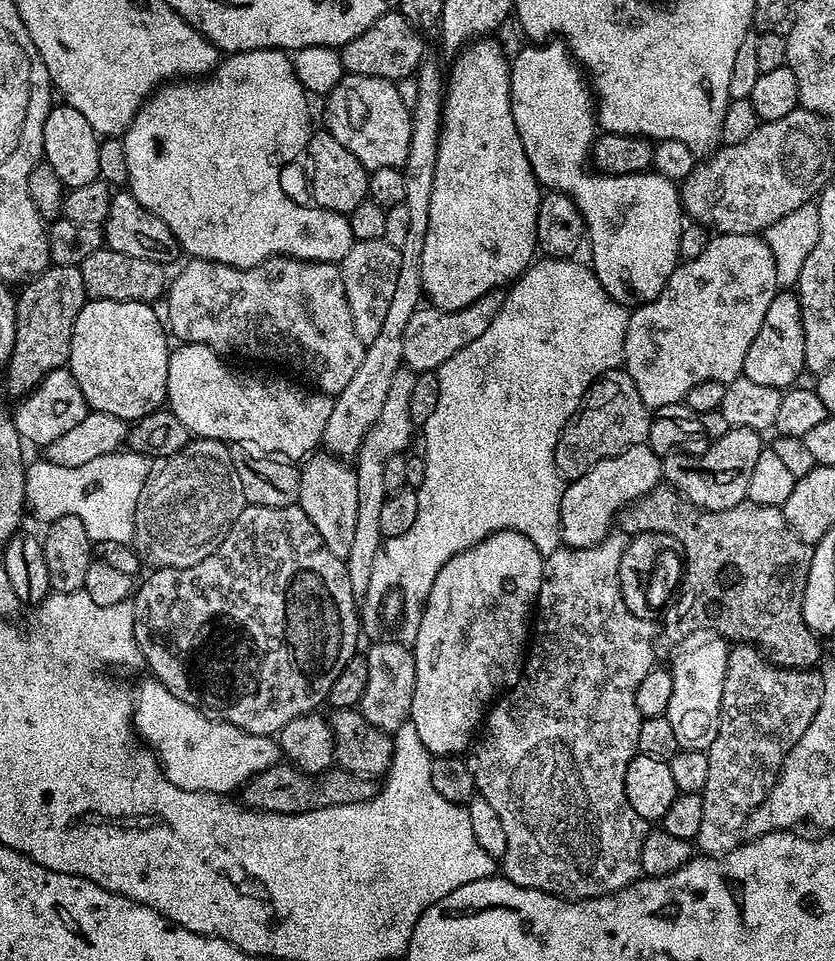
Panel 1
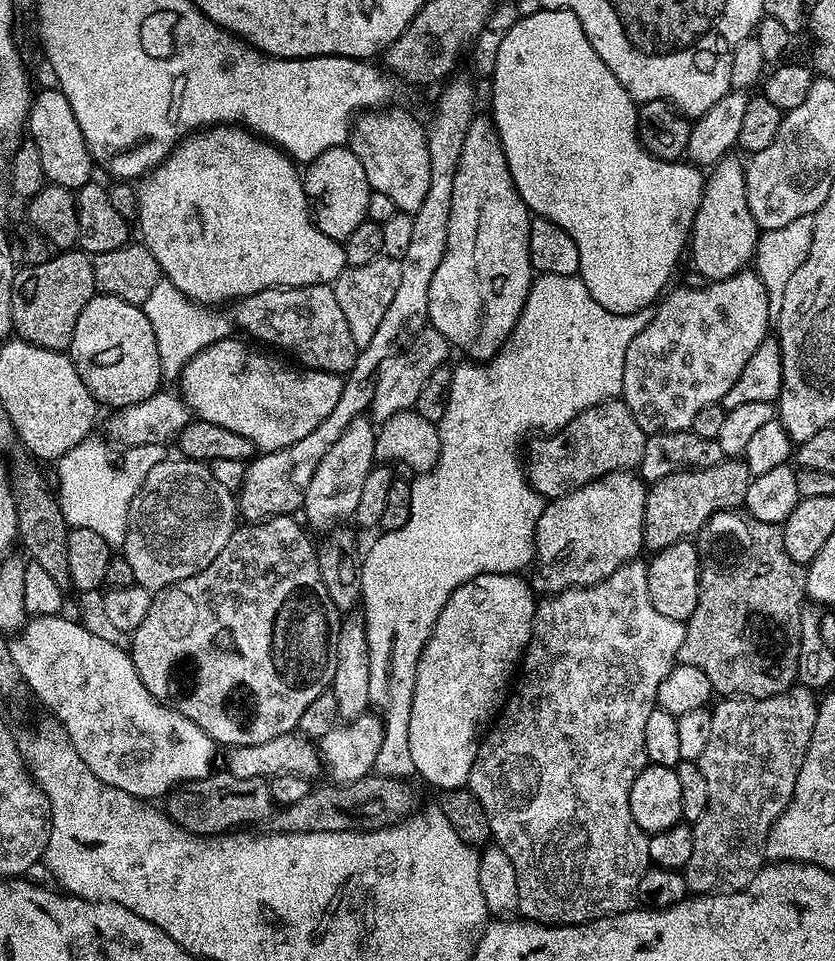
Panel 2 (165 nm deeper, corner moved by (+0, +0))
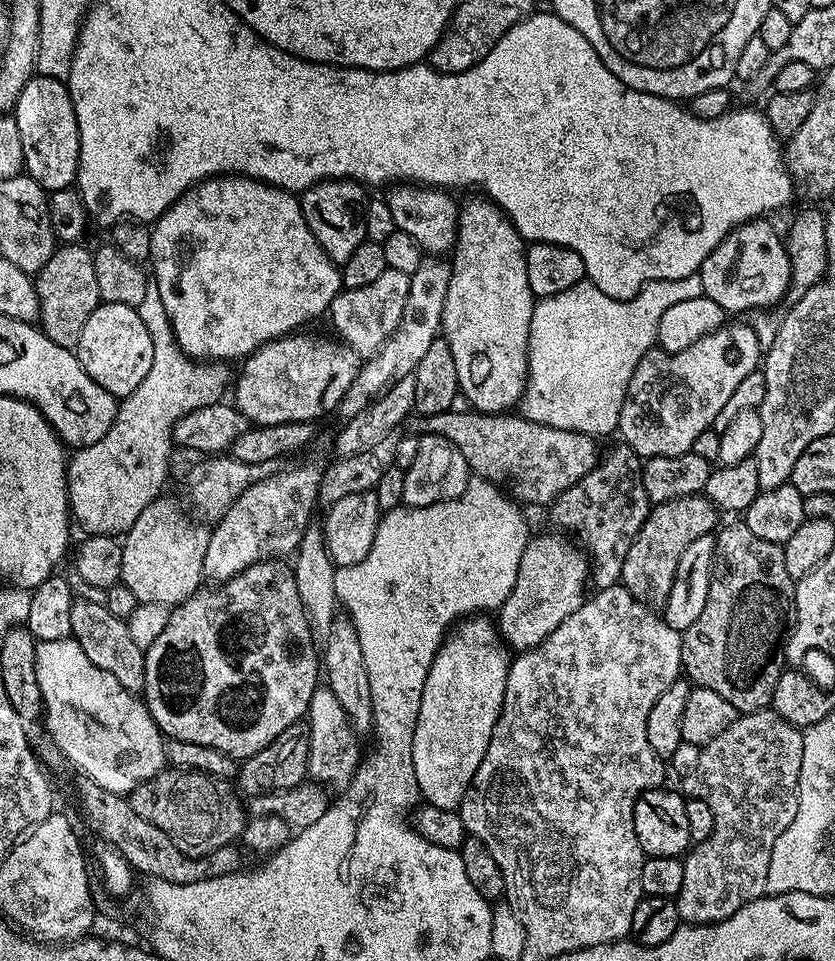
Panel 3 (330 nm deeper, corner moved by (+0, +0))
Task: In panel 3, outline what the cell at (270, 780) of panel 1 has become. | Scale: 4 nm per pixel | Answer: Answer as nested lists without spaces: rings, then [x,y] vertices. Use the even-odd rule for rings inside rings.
[[[172,766],[145,784],[138,785],[133,792],[127,793],[126,798],[134,814],[158,826],[158,830],[162,830],[162,834],[166,834],[170,842],[182,850],[182,854],[201,856],[210,854],[210,850],[218,846],[239,841],[244,835],[245,805],[244,808],[240,805],[241,797],[234,791],[233,785],[219,778],[216,774],[185,771]]]

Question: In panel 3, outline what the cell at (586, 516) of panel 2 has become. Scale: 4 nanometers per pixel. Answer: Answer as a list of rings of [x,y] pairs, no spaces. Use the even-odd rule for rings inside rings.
[[[533,535],[529,539],[526,550],[522,550],[518,578],[514,582],[506,602],[498,610],[500,639],[509,649],[515,650],[517,653],[527,652],[529,648],[536,648],[551,632],[558,630],[558,626],[562,626],[562,622],[566,622],[566,618],[570,618],[570,614],[574,614],[574,610],[578,610],[584,605],[586,599],[584,583],[587,585],[590,580],[589,557],[582,551],[581,545],[573,542],[567,535],[552,535],[556,536]]]

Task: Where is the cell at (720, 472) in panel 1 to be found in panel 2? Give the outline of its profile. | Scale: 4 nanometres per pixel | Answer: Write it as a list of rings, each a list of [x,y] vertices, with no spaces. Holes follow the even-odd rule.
[[[725,458],[709,468],[675,472],[649,487],[644,519],[644,548],[655,554],[666,546],[687,541],[703,529],[716,512],[736,510],[746,498],[750,473],[743,459]]]

